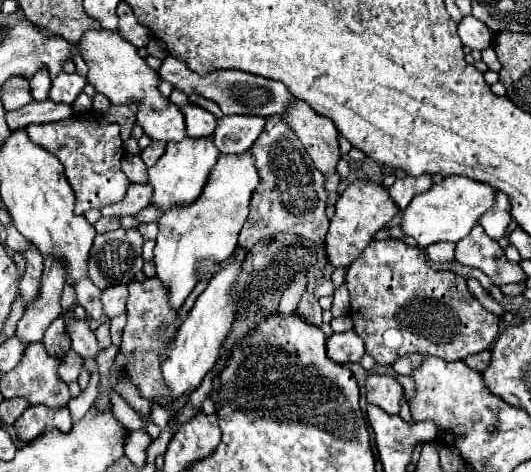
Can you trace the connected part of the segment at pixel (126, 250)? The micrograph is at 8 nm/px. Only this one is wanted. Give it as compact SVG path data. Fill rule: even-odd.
M116 229L116 231L108 231L102 235L96 235L94 245L90 249L90 257L88 257L88 277L92 279L92 283L98 289L106 289L110 285L126 285L134 279L134 275L138 271L142 271L142 235L138 233L138 229Z

